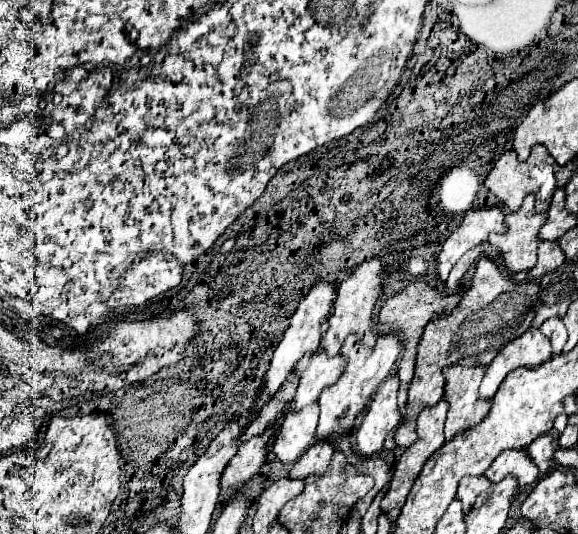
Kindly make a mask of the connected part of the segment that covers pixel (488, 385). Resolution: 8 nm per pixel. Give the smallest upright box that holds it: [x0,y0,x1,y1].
[480,328,552,400]

